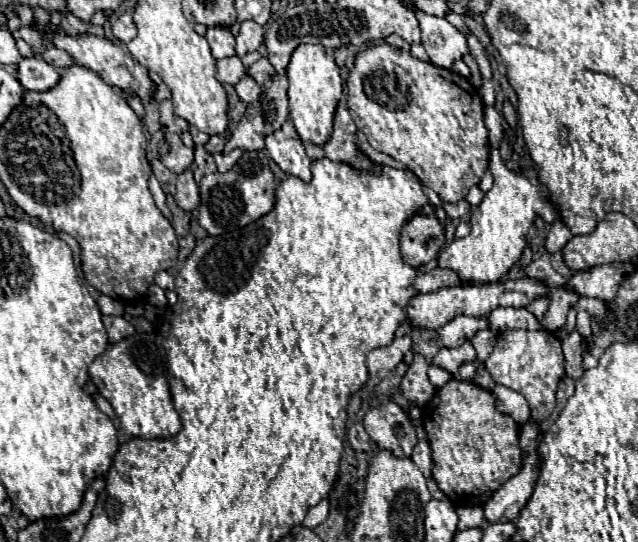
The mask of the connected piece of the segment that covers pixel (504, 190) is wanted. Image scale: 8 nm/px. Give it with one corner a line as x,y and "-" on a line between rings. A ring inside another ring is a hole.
490,154
490,172
494,176
494,186
472,210
470,234
464,238
456,238
448,246
444,246
438,258
440,268
454,270
458,278
466,284
498,282
520,260
526,246
526,234
534,224
536,216
542,216
542,220
548,224
556,220
554,204
546,200
536,190
536,186
528,182
526,176
508,170
498,154

